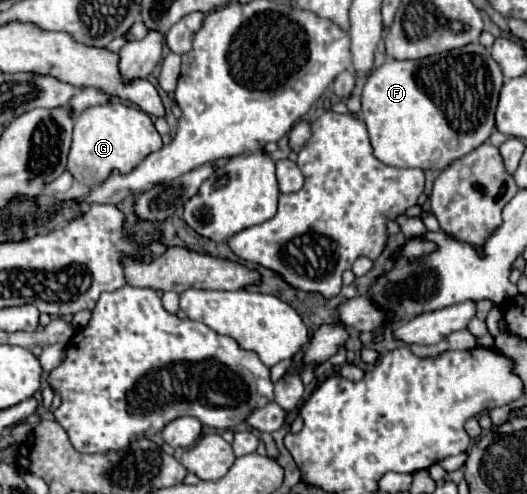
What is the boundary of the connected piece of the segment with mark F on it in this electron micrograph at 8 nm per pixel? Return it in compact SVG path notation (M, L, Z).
M478 41L466 47L430 55L418 61L388 59L376 67L362 91L360 117L368 127L374 155L392 167L418 167L418 169L446 169L454 159L468 155L480 147L494 129L494 111L498 105L498 93L502 89L502 71L492 59L490 51Z

